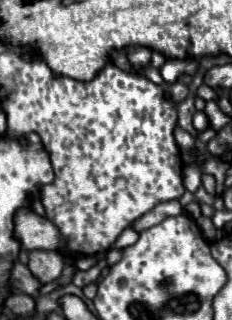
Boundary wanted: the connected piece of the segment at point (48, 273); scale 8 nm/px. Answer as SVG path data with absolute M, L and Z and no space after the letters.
M30 251L28 269L40 283L52 283L62 275L64 257L58 251Z

